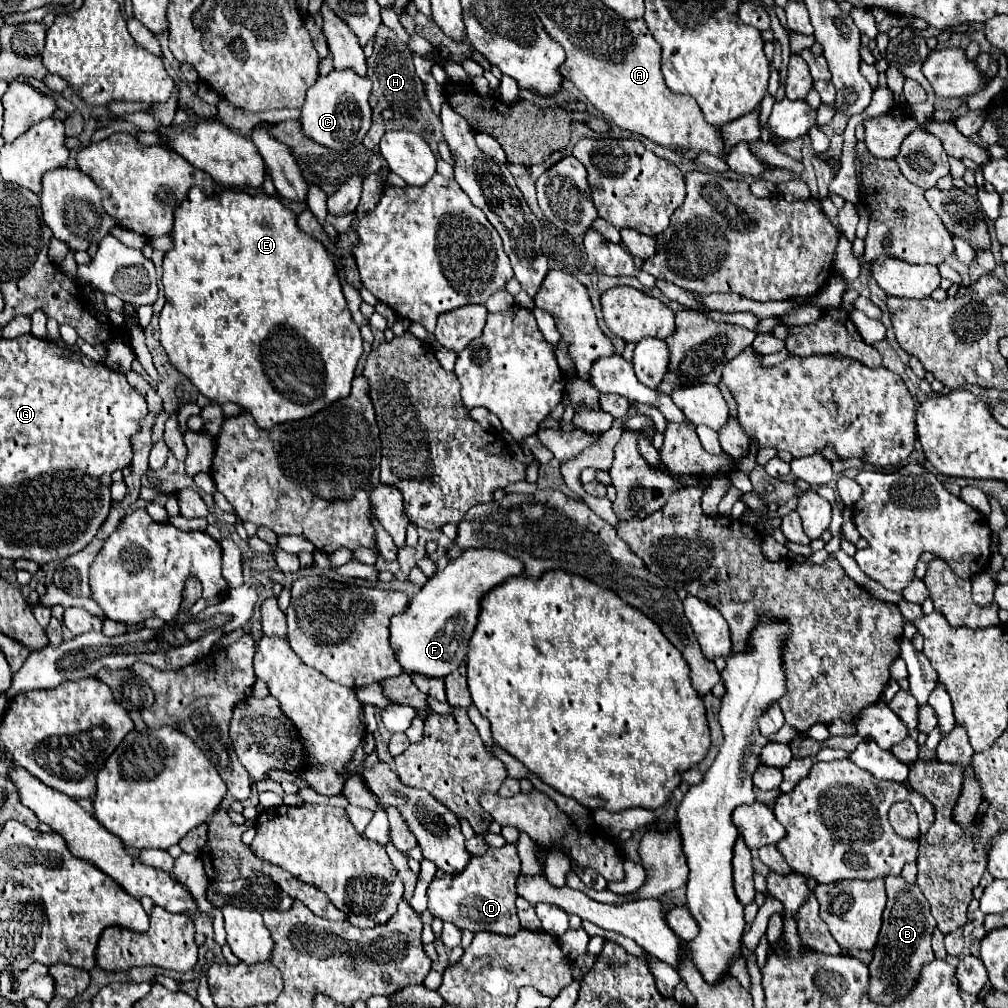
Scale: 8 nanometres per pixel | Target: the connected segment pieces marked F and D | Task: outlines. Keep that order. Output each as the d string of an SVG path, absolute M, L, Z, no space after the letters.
M468 549L462 559L448 563L444 571L430 577L428 583L410 599L406 611L390 619L390 647L402 671L424 673L430 679L440 679L456 671L466 659L482 595L504 579L522 575L522 571L524 565L502 551Z
M514 845L488 849L480 857L472 857L458 875L434 879L428 887L428 909L442 921L452 921L462 931L490 931L498 935L516 935L520 931L516 913L516 881L520 875L520 857Z

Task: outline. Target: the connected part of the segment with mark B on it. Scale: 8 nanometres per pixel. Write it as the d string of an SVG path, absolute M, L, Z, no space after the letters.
M886 877L886 893L888 905L884 909L884 923L878 935L878 943L874 947L874 959L868 965L870 969L868 995L872 1001L882 1005L900 1001L914 989L918 971L934 959L930 941L936 929L930 905L916 885L908 885L902 877Z

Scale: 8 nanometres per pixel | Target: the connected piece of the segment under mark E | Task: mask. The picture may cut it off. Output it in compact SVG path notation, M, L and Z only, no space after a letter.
M192 187L182 201L182 205L174 213L174 229L172 229L172 249L166 251L163 259L162 285L166 295L166 305L160 313L160 343L166 349L172 365L186 375L208 399L216 403L232 401L252 413L254 421L262 429L270 429L276 423L286 423L294 419L308 417L326 405L348 397L350 383L354 377L354 369L362 355L362 337L360 329L354 323L346 299L342 295L342 285L336 275L336 265L332 255L324 249L324 245L312 235L304 233L296 223L296 213L286 207L276 195L248 195L244 191L220 189L214 195L204 195L202 189Z

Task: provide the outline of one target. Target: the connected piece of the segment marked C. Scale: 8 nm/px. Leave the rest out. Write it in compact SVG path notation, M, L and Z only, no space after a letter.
M330 71L324 77L318 77L316 83L308 89L306 101L302 105L302 129L304 133L314 139L316 143L330 147L330 149L350 149L358 143L362 143L366 131L372 123L372 109L368 103L368 97L372 93L372 79L354 75L354 71Z

